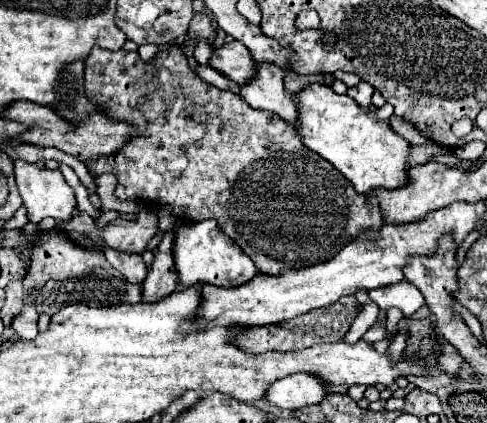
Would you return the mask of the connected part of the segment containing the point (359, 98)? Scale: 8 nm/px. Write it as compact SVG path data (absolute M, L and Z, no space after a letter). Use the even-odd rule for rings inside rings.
M359 82L357 86L353 86L353 88L349 88L347 90L347 94L357 102L357 104L361 104L363 108L367 108L367 106L371 106L371 96L373 96L373 86L371 84L365 84L365 82Z

